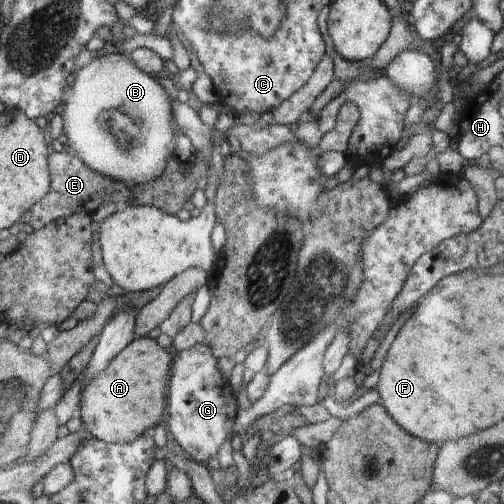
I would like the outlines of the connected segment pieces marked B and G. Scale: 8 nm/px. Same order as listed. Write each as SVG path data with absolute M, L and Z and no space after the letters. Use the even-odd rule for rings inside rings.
M108 54L94 58L90 65L80 70L72 80L68 93L68 100L60 111L64 119L63 133L70 148L87 168L125 183L126 178L134 182L138 182L138 178L146 178L150 170L154 170L154 179L165 174L169 158L178 154L178 142L174 138L182 133L174 123L173 100L166 94L166 86L162 86L154 74L138 70L126 55ZM121 114L128 114L127 130L110 130L106 124L116 126ZM110 118L114 122L106 122ZM131 118L140 122L140 134L138 138L130 138L130 142L122 142L118 134L130 137L130 131L134 131Z
M208 345L194 346L189 350L176 353L173 377L169 387L168 428L174 440L194 461L207 464L210 458L220 458L226 450L226 442L235 436L234 426L242 406L238 406L239 389L234 389L226 370L218 366L213 348Z

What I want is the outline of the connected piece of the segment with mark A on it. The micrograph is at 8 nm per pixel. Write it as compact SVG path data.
M139 337L113 359L81 392L78 414L94 440L106 443L130 443L144 435L162 418L166 406L166 376L170 354L152 338Z

